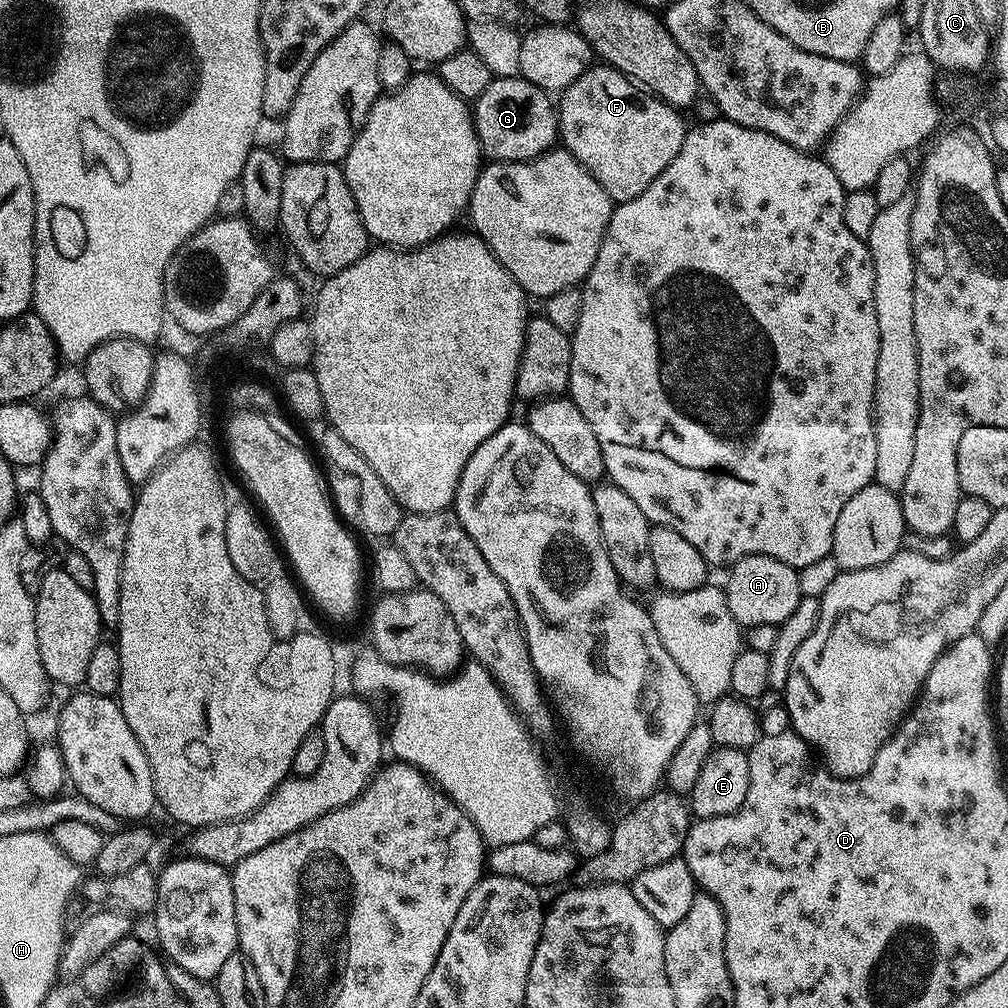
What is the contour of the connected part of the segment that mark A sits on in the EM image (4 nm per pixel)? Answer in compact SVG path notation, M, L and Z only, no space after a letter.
M754 554L731 565L727 572L728 584L723 585L724 597L730 614L736 619L737 624L745 629L771 624L779 626L798 609L801 599L798 590L798 571L786 562L778 562L778 558Z

